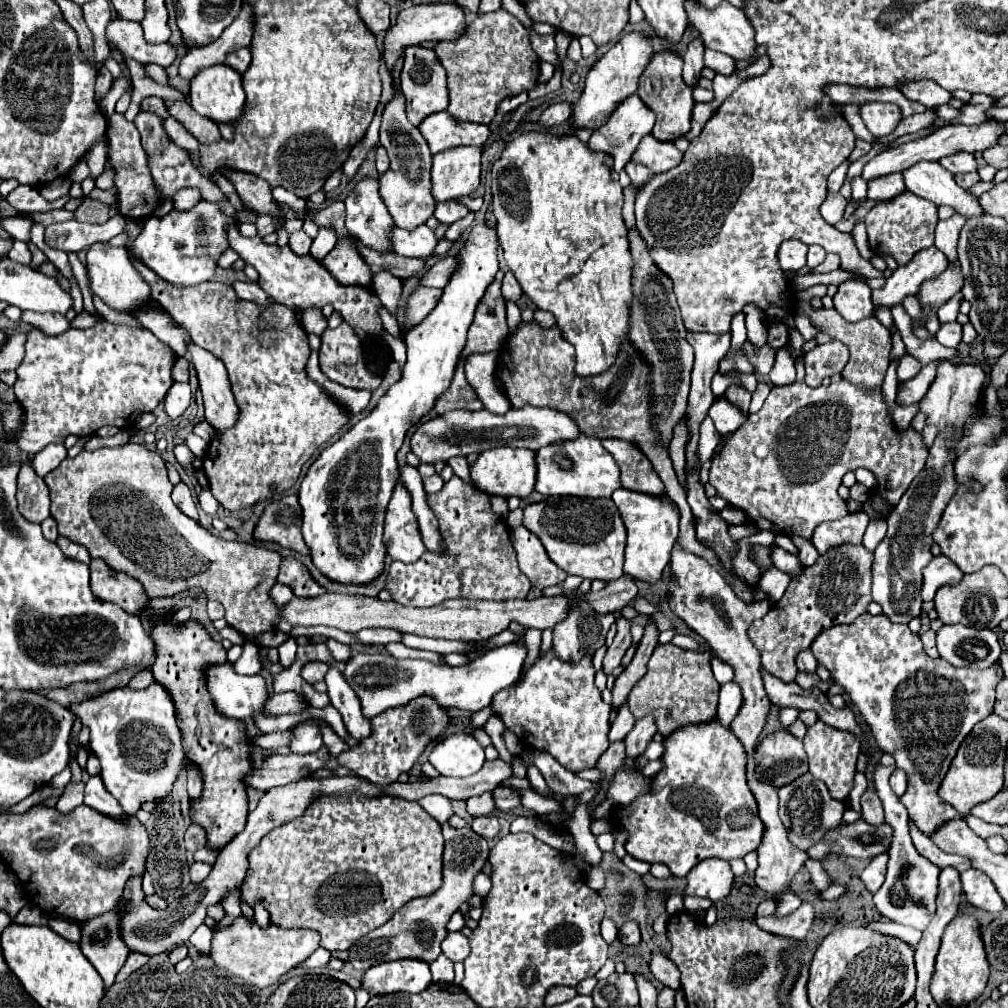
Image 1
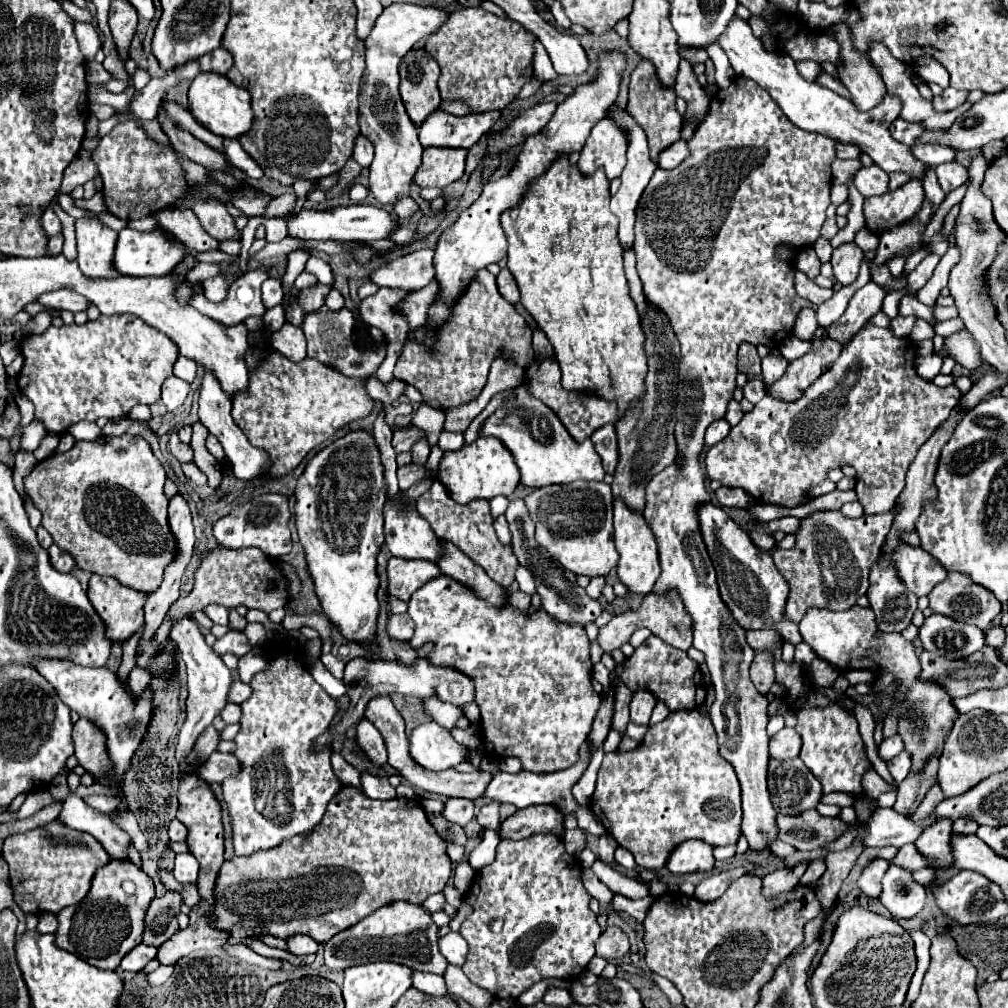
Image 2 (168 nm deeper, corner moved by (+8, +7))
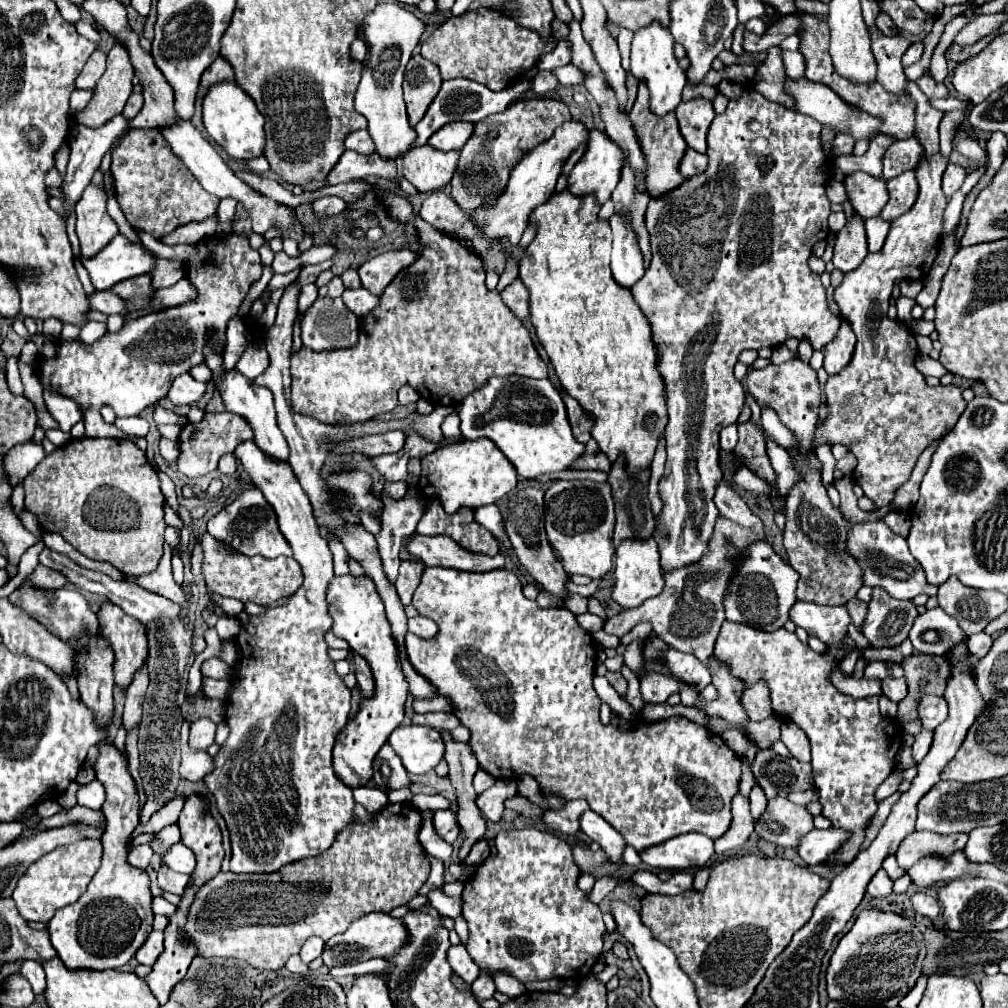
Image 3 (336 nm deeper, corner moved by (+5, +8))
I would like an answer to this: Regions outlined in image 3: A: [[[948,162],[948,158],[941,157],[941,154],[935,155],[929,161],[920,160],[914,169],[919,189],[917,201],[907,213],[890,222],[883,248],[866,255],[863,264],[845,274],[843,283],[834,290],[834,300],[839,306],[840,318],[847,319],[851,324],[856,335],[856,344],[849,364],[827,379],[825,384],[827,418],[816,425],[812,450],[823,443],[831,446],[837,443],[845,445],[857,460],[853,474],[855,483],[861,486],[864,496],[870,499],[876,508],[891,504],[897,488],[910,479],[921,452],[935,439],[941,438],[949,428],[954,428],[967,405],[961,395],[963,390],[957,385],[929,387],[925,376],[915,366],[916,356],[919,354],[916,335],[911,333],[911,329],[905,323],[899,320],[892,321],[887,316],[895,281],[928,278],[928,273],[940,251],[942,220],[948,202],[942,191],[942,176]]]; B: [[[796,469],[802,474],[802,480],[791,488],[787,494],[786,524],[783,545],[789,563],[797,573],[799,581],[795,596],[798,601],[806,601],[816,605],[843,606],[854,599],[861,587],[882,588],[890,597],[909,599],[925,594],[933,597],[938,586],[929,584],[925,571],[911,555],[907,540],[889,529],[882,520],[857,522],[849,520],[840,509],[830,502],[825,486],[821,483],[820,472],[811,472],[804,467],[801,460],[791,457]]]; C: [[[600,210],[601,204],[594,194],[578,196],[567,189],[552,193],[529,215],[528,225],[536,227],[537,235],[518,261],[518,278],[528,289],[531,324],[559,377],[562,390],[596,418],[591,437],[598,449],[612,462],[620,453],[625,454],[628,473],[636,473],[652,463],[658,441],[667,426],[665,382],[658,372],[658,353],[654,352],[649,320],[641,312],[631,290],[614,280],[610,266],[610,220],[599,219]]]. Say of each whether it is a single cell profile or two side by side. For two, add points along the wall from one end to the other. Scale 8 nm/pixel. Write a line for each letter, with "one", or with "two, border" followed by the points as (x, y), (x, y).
A: one
B: two, border (851, 520), (852, 526), (845, 538), (845, 549), (860, 565), (861, 579), (865, 584)
C: one

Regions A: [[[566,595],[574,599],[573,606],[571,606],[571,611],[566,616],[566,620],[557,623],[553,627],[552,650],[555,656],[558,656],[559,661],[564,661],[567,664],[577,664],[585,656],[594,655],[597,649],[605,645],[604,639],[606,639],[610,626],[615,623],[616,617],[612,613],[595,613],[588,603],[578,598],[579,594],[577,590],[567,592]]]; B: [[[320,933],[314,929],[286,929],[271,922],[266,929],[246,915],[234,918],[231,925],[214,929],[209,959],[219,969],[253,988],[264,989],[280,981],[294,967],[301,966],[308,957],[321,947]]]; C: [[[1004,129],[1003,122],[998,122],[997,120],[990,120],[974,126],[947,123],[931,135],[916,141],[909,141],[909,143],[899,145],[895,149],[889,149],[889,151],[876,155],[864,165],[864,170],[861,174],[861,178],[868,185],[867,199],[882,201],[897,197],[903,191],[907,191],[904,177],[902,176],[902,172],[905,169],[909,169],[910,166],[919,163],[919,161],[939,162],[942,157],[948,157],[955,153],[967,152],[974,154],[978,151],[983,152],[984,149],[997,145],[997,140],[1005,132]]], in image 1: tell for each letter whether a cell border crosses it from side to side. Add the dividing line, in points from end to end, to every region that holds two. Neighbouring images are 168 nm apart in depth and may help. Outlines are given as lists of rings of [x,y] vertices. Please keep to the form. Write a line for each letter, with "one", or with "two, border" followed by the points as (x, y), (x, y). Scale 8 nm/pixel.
A: one
B: one
C: two, border (901, 172), (897, 171), (877, 176), (867, 182)

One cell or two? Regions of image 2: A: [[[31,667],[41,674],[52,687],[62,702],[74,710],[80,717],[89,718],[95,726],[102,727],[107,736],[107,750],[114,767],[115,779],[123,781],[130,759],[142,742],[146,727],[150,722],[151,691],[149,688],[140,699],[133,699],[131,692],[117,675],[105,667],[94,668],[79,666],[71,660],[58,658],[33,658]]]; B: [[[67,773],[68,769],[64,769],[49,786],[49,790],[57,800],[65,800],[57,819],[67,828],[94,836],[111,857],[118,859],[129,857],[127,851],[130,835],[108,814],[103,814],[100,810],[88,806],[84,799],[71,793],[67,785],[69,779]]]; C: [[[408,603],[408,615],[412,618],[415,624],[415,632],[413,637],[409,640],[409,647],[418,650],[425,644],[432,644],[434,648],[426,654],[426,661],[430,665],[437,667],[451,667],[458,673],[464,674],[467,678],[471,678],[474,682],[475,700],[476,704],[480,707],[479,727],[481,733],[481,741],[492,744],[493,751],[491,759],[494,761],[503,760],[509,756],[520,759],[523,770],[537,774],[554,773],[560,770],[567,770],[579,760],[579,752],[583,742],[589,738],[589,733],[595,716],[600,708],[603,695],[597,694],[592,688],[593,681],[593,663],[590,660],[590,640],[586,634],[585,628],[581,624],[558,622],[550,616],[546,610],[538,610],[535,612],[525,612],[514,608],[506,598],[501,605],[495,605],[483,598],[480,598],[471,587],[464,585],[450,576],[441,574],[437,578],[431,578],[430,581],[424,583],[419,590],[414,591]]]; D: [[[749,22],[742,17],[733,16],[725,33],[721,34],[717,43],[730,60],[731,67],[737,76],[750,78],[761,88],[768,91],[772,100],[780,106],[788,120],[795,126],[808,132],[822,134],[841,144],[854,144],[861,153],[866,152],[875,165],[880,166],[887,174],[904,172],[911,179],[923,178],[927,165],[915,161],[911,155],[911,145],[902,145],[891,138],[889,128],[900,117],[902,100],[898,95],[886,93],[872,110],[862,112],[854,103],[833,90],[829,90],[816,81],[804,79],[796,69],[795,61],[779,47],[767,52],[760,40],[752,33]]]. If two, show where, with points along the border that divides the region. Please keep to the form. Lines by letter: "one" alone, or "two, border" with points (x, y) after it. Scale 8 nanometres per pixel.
A: one
B: one
C: one
D: one

